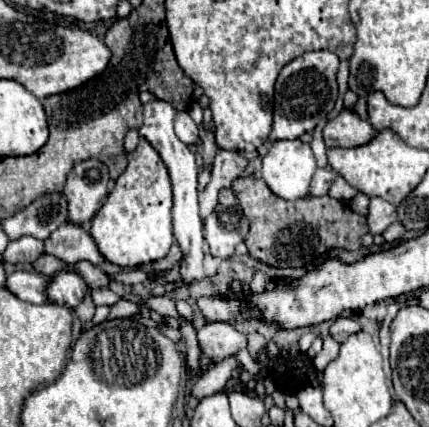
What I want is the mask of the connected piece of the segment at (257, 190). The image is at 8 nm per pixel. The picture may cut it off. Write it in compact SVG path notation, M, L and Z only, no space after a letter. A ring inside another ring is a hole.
M256 177L236 179L232 191L250 221L250 233L246 237L250 257L272 267L308 267L326 257L332 249L356 251L360 247L360 239L368 233L364 215L354 213L350 207L328 195L284 201Z

